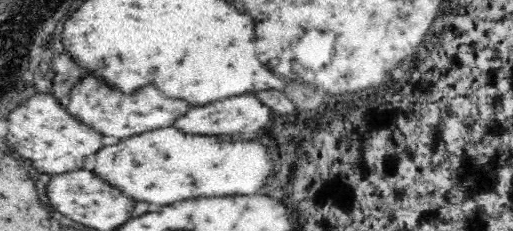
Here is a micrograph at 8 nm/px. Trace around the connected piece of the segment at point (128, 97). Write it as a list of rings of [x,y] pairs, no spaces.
[[[87,74],[81,78],[71,90],[69,112],[81,122],[93,126],[97,132],[105,136],[131,136],[147,130],[157,130],[161,126],[173,126],[175,120],[189,110],[189,104],[183,100],[171,100],[163,96],[157,88],[145,86],[135,90],[135,94],[123,94],[113,86],[107,86],[101,78]]]

